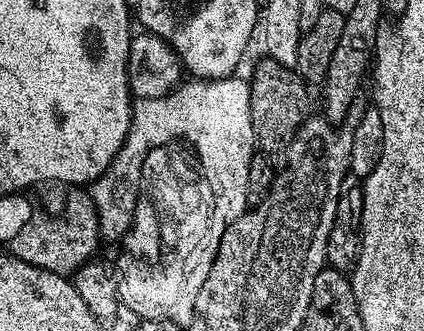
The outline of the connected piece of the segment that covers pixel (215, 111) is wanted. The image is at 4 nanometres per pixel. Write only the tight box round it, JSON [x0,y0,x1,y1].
[89,77,257,243]

